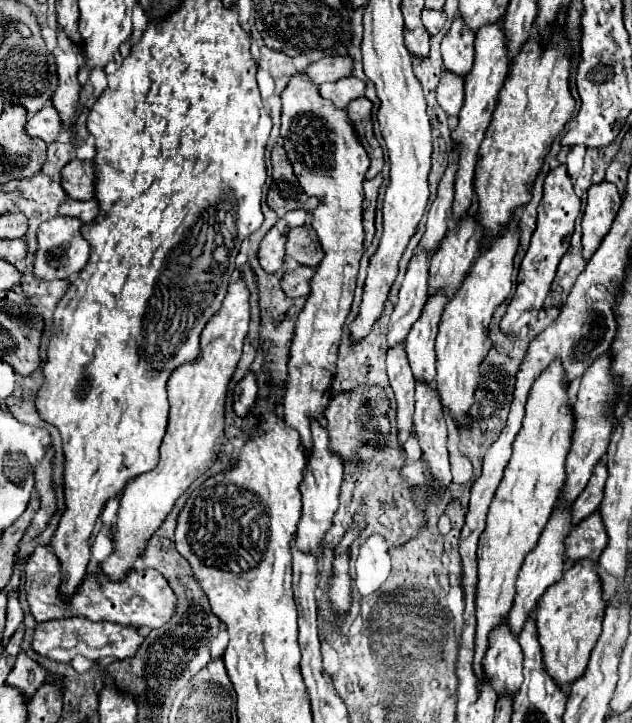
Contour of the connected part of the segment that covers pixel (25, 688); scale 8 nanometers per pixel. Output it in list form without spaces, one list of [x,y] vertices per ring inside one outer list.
[[[19,653],[17,663],[5,683],[9,687],[15,687],[25,699],[31,699],[35,691],[45,683],[45,677],[47,677],[47,671],[41,665],[31,661],[25,653]]]

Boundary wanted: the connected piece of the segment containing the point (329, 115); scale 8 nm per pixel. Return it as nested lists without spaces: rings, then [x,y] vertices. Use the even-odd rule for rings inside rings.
[[[301,73],[293,75],[281,93],[281,137],[293,171],[307,195],[319,199],[313,211],[313,227],[319,235],[325,257],[311,279],[311,295],[295,323],[295,337],[289,353],[289,377],[285,383],[285,423],[299,431],[305,449],[311,449],[311,417],[323,415],[337,361],[337,347],[343,323],[353,303],[359,259],[363,255],[363,181],[369,169],[369,155],[359,143],[343,109],[321,99],[317,87]]]

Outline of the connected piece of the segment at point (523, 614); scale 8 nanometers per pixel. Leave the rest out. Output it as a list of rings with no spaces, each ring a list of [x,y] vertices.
[[[569,507],[557,509],[557,511],[551,515],[551,519],[549,519],[545,531],[541,533],[541,539],[539,539],[539,543],[535,545],[535,549],[531,549],[531,551],[527,553],[527,557],[525,557],[521,569],[519,569],[519,577],[517,577],[517,583],[515,583],[517,595],[515,595],[513,607],[511,607],[511,611],[509,611],[509,629],[511,629],[511,633],[513,633],[515,637],[521,633],[521,629],[523,629],[525,621],[529,619],[531,611],[535,609],[539,597],[547,591],[547,587],[551,587],[553,583],[557,583],[557,581],[561,579],[561,575],[563,575],[563,565],[565,565],[565,561],[563,561],[563,539],[569,535],[571,529],[573,529],[573,525],[571,525],[571,509],[569,509]]]

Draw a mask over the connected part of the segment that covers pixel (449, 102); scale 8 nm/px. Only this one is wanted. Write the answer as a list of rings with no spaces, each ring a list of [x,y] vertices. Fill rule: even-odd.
[[[445,71],[437,87],[437,101],[447,115],[459,115],[463,105],[463,79],[453,79],[453,75]]]

